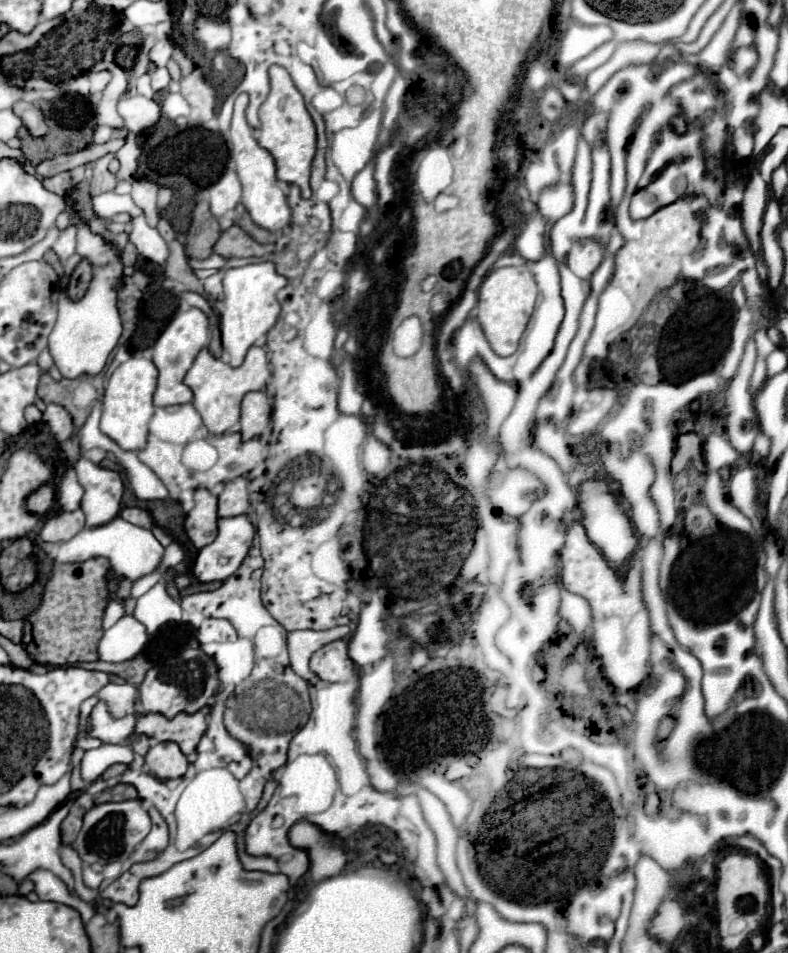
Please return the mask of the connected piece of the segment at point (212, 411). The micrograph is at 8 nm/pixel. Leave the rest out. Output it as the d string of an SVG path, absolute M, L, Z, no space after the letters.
M252 346L248 350L244 362L238 368L224 364L220 358L214 358L208 352L208 348L202 348L198 352L192 368L186 374L184 384L194 392L192 404L198 410L198 414L202 416L202 422L208 428L208 432L222 434L240 420L240 402L242 402L244 394L252 392L252 390L264 390L268 376L270 376L268 356L266 356L264 348Z

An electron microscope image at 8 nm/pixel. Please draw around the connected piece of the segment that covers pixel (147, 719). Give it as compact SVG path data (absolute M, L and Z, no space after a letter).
M142 714L136 720L134 734L146 734L156 742L176 742L184 754L196 750L198 740L206 732L206 716L198 714L178 714L172 720L162 718L162 714Z

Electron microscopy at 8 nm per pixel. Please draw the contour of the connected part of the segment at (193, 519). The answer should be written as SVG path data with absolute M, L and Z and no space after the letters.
M198 488L194 492L194 502L196 502L194 508L186 514L184 530L196 548L204 548L216 538L216 532L218 532L216 530L216 522L218 522L216 496L212 496L204 488Z

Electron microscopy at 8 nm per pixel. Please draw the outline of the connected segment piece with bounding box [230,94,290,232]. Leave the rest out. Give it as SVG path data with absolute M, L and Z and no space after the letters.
M240 94L236 98L232 124L230 124L230 138L232 138L232 146L234 146L232 156L234 156L234 162L236 162L238 178L240 178L242 188L244 188L242 204L246 206L250 218L260 228L278 232L278 230L282 230L282 228L286 228L290 224L290 208L288 208L288 200L286 200L284 192L276 186L276 166L274 166L272 156L264 148L258 146L258 142L256 142L256 138L252 134L252 128L246 122L246 116L244 116L246 104L248 104L248 96Z

